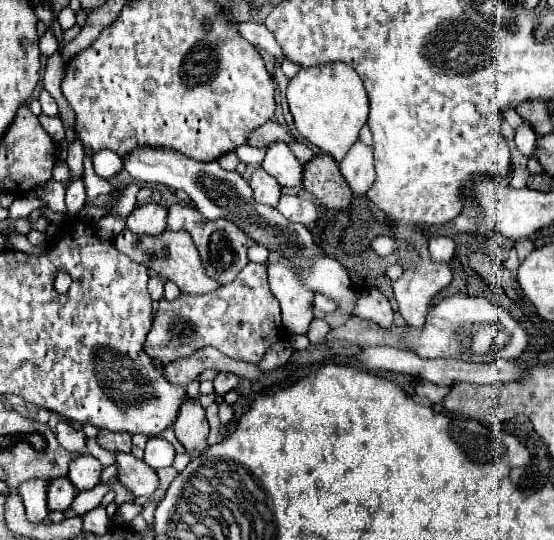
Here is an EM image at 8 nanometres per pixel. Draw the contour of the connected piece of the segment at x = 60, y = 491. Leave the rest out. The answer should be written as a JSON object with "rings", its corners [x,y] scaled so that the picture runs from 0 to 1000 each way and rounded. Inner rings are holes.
{"rings":[[[119,883],[97,887],[87,902],[87,943],[119,946],[119,943],[126,943],[137,917],[141,917],[141,906]]]}

